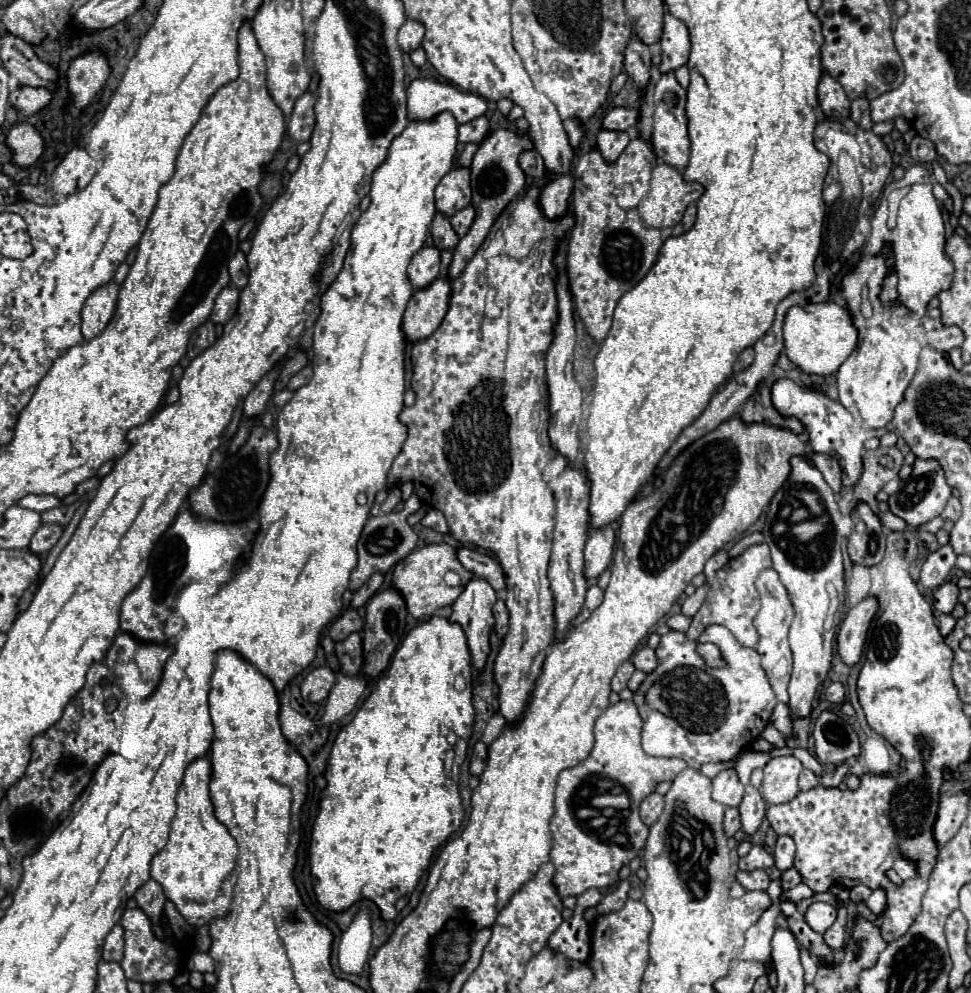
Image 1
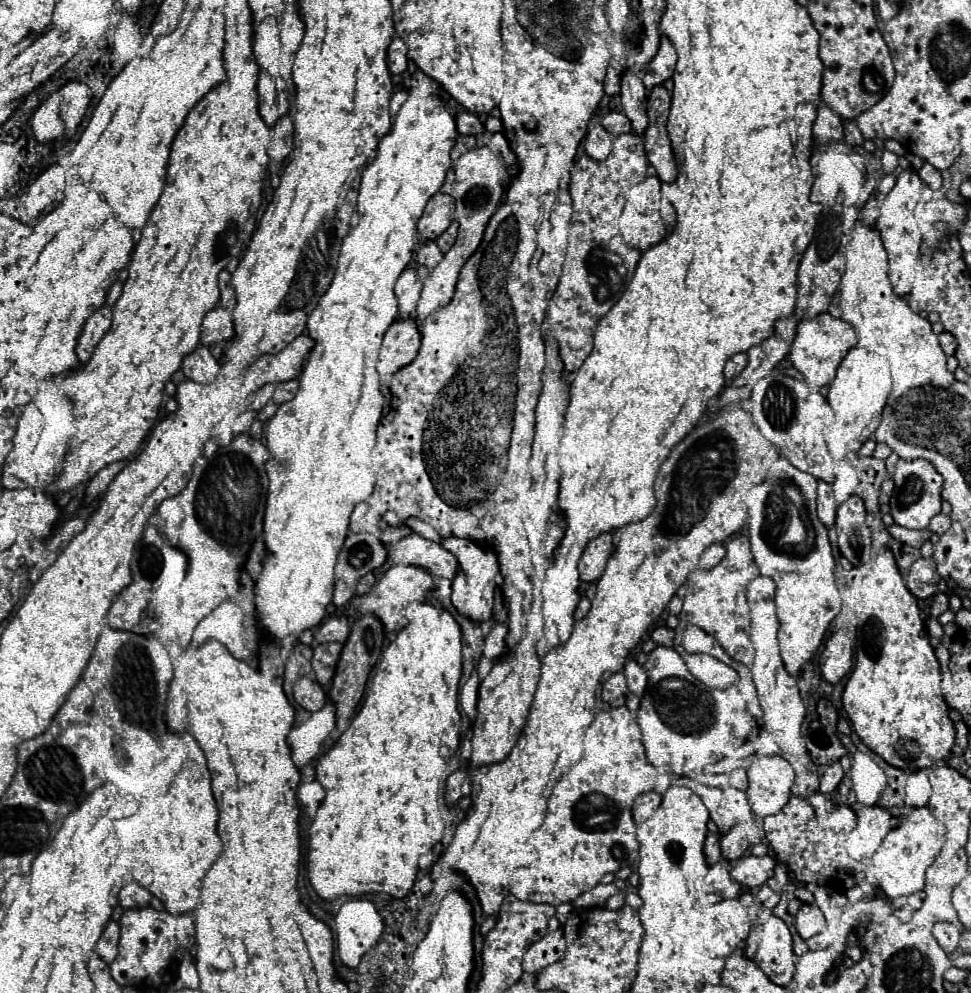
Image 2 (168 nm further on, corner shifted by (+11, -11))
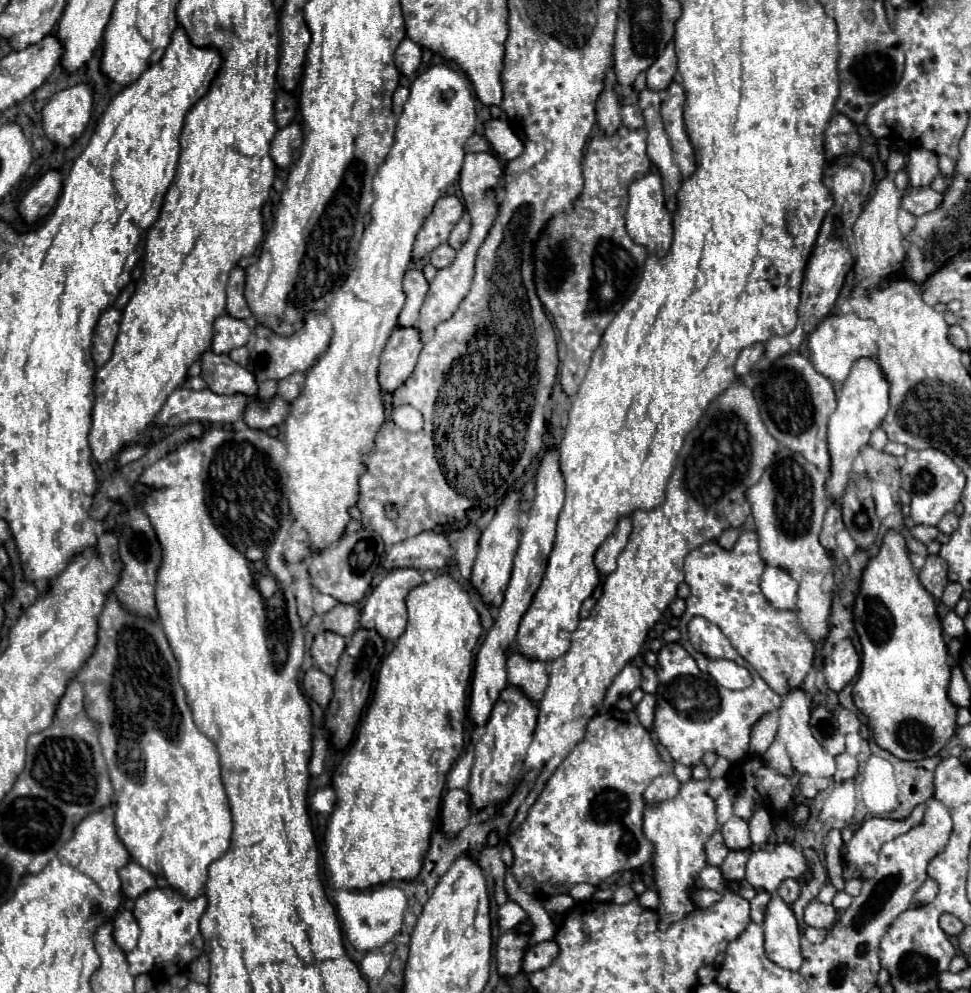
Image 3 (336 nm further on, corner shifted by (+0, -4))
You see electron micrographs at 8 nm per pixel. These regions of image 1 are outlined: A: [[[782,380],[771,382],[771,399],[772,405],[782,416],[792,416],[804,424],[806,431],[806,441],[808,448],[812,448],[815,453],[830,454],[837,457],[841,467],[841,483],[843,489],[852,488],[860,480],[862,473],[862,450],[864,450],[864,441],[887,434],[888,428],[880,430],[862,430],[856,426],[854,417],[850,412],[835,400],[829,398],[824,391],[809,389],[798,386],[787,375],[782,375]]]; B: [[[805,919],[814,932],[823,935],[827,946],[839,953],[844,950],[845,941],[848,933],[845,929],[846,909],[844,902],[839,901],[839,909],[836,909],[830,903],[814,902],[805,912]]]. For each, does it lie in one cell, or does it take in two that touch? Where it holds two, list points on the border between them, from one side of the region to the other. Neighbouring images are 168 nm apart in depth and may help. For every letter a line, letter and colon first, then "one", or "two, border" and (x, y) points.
A: one
B: two, border (837, 909), (837, 917), (823, 935)

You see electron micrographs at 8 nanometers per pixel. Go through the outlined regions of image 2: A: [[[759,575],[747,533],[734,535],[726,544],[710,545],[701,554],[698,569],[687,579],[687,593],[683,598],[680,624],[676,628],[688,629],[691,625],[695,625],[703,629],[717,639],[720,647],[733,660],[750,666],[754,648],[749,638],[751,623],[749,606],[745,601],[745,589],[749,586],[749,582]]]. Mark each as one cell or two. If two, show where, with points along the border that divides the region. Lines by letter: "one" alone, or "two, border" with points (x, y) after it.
A: two, border (726, 544), (724, 557), (717, 564), (707, 569), (698, 568)

